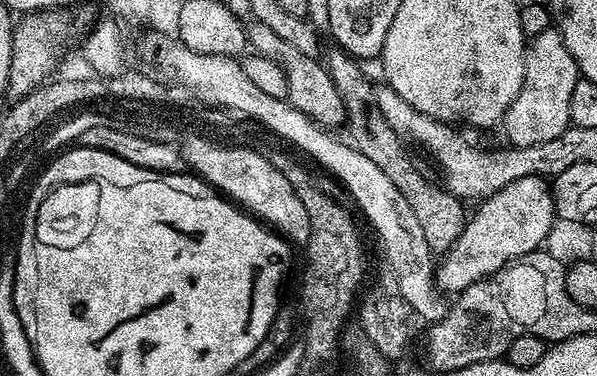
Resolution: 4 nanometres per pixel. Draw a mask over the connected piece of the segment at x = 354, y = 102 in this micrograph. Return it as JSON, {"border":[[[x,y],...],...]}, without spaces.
{"border":[[[332,48],[328,58],[326,57],[326,65],[330,72],[330,80],[334,80],[334,88],[338,88],[338,96],[342,96],[342,104],[348,113],[346,131],[348,130],[347,137],[351,145],[355,146],[358,152],[362,152],[366,160],[378,164],[380,171],[390,176],[390,184],[394,184],[394,188],[398,188],[398,192],[406,196],[406,204],[414,208],[414,216],[418,224],[422,224],[422,233],[426,236],[426,244],[429,248],[433,252],[446,252],[464,230],[465,203],[455,198],[439,181],[431,182],[416,167],[411,152],[407,150],[409,147],[405,139],[401,138],[398,132],[394,132],[386,116],[382,116],[382,111],[378,108],[376,86],[368,79],[367,72],[360,67],[363,65],[357,59],[345,50]]]}

